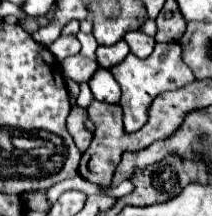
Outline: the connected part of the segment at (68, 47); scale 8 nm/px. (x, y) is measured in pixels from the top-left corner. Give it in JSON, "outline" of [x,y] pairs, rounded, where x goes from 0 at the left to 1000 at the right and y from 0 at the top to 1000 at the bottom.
{"outline":[[[297,162],[231,208],[231,236],[269,264],[269,282],[297,282],[325,255],[363,255],[373,227],[382,227],[382,208],[354,171],[297,171]]]}

